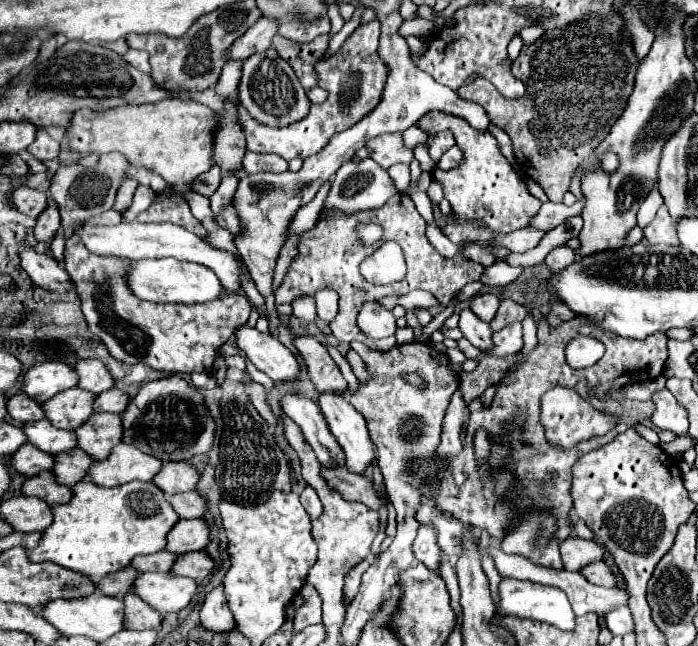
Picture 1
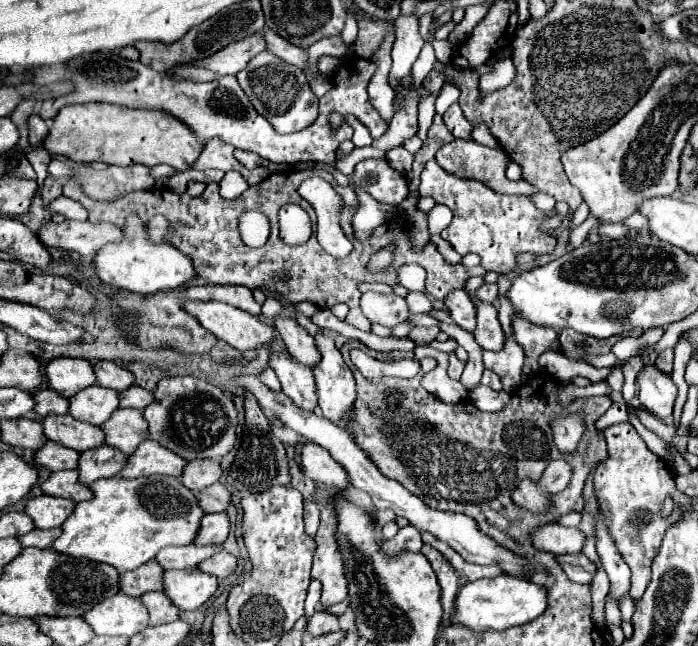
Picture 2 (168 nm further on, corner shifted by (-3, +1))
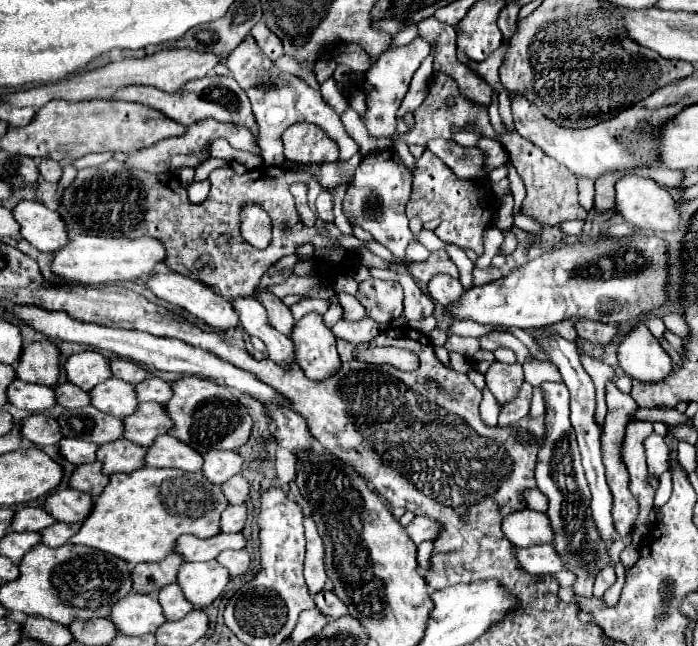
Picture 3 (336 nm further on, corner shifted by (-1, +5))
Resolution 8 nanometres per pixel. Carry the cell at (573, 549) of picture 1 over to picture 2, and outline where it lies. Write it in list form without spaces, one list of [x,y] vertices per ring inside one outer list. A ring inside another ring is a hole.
[[[546,525],[534,533],[534,545],[544,551],[550,551],[554,555],[582,553],[582,549],[586,545],[586,535],[576,527]]]

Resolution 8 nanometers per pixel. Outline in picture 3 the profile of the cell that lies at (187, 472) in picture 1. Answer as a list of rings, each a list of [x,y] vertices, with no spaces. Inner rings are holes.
[[[210,451],[204,455],[202,473],[210,483],[226,483],[226,479],[242,471],[244,459],[236,451]]]

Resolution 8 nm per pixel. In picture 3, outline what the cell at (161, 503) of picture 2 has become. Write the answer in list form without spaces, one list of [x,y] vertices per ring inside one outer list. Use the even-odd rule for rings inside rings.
[[[146,465],[132,473],[110,475],[110,483],[102,495],[94,499],[94,511],[70,541],[116,555],[130,565],[162,561],[166,555],[174,553],[174,541],[180,535],[192,533],[202,539],[218,535],[220,515],[226,507],[228,503],[220,485],[210,483],[202,473]]]

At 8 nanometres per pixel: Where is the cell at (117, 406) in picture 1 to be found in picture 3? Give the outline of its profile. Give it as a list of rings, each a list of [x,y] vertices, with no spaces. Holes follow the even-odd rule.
[[[148,377],[142,383],[136,385],[136,397],[138,401],[158,401],[168,403],[172,395],[172,385],[168,381],[162,381],[158,377]]]

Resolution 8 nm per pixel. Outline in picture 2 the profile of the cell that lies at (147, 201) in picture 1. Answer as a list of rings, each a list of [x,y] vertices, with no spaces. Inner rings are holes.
[[[136,213],[128,215],[126,225],[124,225],[124,235],[126,235],[126,239],[122,243],[106,245],[94,257],[96,277],[102,283],[132,291],[132,293],[150,295],[150,293],[158,293],[158,291],[186,287],[198,277],[196,269],[192,267],[192,259],[182,255],[182,251],[178,251],[174,245],[154,245],[146,239],[146,235],[142,231],[142,221],[138,219]]]

